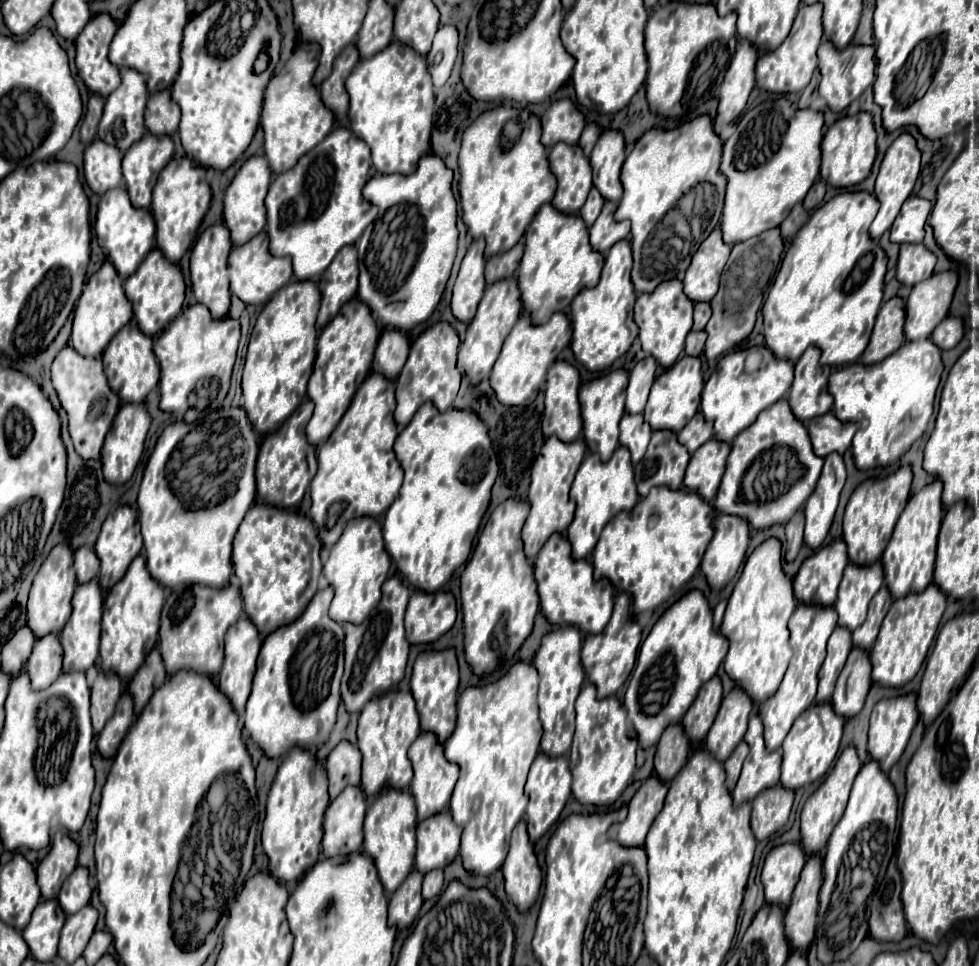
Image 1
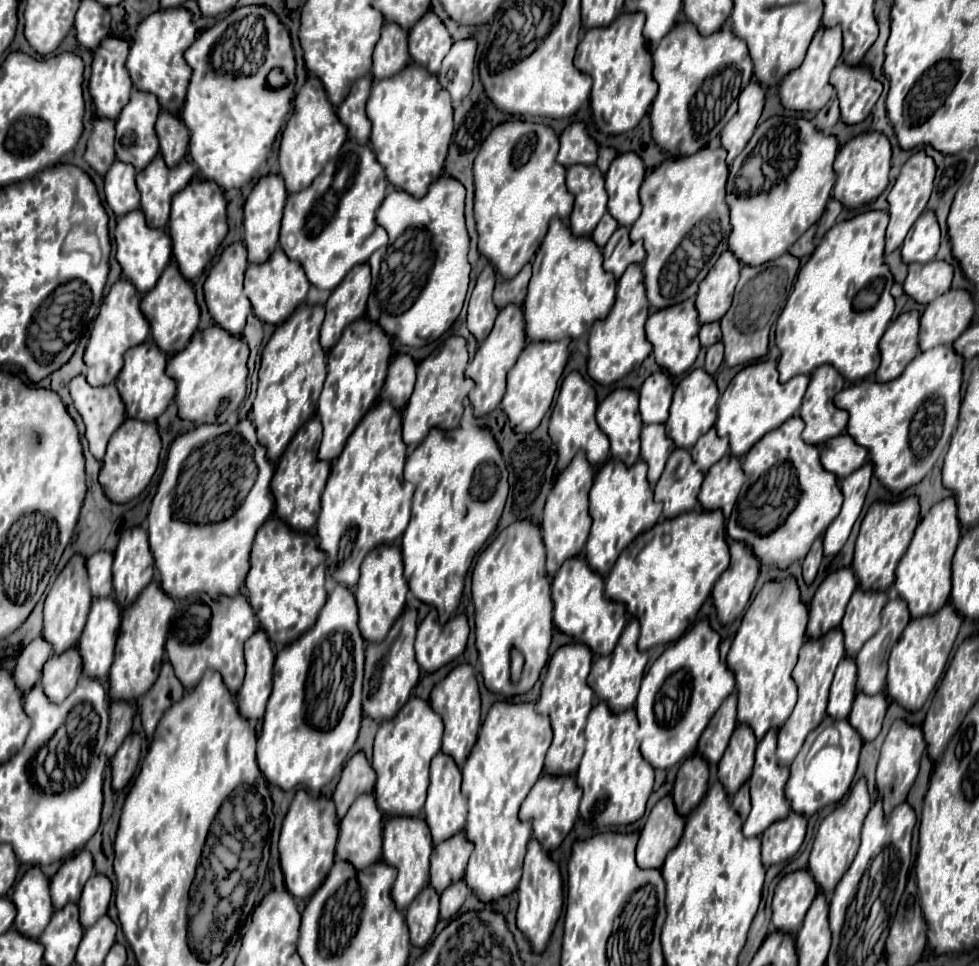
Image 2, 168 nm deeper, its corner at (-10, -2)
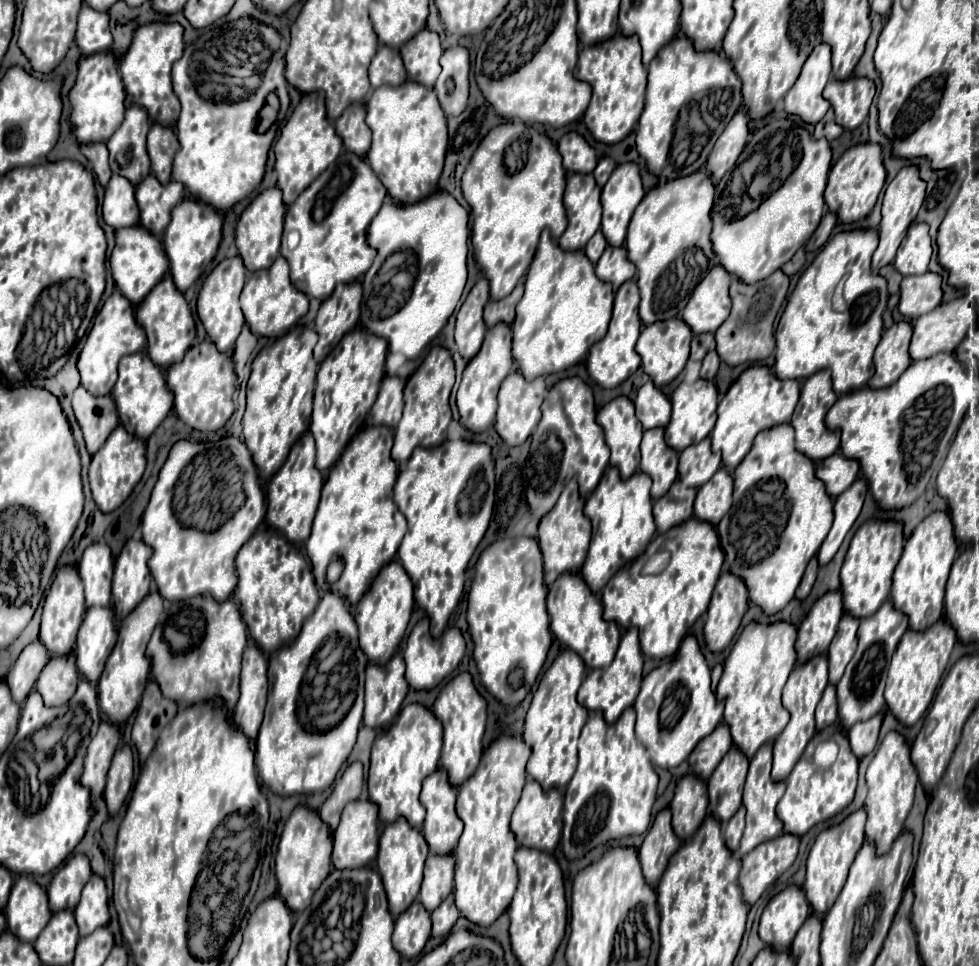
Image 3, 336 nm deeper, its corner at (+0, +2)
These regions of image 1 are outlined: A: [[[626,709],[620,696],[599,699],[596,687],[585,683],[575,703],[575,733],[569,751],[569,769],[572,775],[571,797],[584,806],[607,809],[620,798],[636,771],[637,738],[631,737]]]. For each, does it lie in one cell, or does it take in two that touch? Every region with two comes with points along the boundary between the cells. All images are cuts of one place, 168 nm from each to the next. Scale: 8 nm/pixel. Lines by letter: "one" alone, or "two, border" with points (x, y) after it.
A: one

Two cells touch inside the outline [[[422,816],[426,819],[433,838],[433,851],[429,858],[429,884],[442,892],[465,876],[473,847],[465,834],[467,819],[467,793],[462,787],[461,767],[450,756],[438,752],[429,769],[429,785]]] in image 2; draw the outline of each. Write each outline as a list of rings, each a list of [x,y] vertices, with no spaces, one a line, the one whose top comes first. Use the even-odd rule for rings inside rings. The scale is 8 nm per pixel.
[[[438,752],[433,756],[429,769],[429,785],[422,816],[426,819],[433,843],[441,843],[456,832],[465,831],[467,819],[467,793],[462,787],[461,767],[450,756]]]
[[[465,831],[456,832],[441,843],[433,843],[429,858],[429,884],[442,892],[465,876],[473,847]]]

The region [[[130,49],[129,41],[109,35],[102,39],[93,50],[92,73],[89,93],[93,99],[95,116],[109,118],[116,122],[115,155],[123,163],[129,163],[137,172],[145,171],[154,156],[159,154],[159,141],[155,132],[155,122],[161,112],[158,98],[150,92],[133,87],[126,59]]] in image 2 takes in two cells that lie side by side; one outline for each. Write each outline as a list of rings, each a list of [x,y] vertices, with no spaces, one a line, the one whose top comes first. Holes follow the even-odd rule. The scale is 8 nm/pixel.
[[[109,35],[102,39],[100,45],[93,50],[92,73],[89,81],[89,93],[93,99],[95,116],[109,118],[115,122],[118,115],[128,104],[133,82],[126,69],[126,59],[130,49],[129,41]]]
[[[133,87],[128,104],[118,115],[115,127],[115,155],[123,163],[129,163],[137,172],[145,171],[154,156],[159,154],[159,141],[155,132],[155,122],[161,112],[158,98],[150,92]]]

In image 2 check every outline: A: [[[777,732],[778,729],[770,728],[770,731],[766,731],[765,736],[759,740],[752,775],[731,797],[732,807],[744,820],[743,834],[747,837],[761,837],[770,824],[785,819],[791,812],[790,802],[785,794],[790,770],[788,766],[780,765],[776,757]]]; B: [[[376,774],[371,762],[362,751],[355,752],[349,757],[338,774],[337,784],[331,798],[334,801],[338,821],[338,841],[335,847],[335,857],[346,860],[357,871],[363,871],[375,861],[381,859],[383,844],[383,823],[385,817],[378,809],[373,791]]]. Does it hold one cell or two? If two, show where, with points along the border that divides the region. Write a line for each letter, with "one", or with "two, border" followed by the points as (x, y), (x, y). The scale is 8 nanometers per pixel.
A: two, border (749, 779), (750, 808), (744, 820)
B: two, border (372, 793), (365, 792), (361, 794), (347, 808), (345, 814), (338, 821)

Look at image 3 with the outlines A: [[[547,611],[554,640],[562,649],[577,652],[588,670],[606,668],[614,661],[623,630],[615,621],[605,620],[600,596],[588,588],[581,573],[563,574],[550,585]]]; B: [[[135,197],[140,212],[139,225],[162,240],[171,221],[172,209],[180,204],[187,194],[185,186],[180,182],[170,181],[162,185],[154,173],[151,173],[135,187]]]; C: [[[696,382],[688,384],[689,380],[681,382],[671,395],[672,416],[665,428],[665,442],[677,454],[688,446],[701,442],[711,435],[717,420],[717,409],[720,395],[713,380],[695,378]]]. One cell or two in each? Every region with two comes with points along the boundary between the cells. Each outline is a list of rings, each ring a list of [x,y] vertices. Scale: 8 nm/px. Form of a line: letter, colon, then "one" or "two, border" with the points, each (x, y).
A: one
B: one
C: one

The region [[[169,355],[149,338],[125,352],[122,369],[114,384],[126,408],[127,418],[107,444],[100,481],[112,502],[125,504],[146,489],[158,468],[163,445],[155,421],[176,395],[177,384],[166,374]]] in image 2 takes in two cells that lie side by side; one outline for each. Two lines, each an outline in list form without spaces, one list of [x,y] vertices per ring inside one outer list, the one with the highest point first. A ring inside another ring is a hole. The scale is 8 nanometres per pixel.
[[[149,338],[125,352],[122,369],[114,384],[126,408],[127,417],[142,420],[143,423],[155,423],[166,410],[168,403],[176,395],[177,384],[166,374],[169,355],[162,352],[158,345]]]
[[[127,417],[110,438],[101,461],[100,481],[106,489],[108,498],[122,505],[141,495],[158,468],[159,457],[163,454],[162,449],[156,423],[143,423],[142,420]]]

